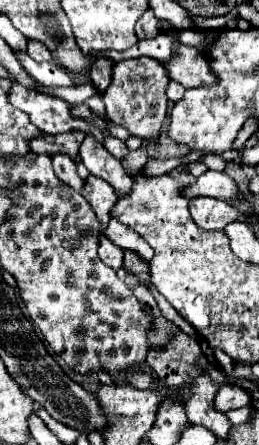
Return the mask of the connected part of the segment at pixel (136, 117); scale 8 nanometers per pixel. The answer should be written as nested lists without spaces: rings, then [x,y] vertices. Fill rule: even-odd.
[[[150,57],[138,59],[122,59],[112,65],[112,83],[102,95],[106,105],[106,115],[114,125],[128,129],[132,135],[142,137],[146,143],[154,143],[158,139],[162,121],[166,117],[166,85],[168,77],[164,67]]]

